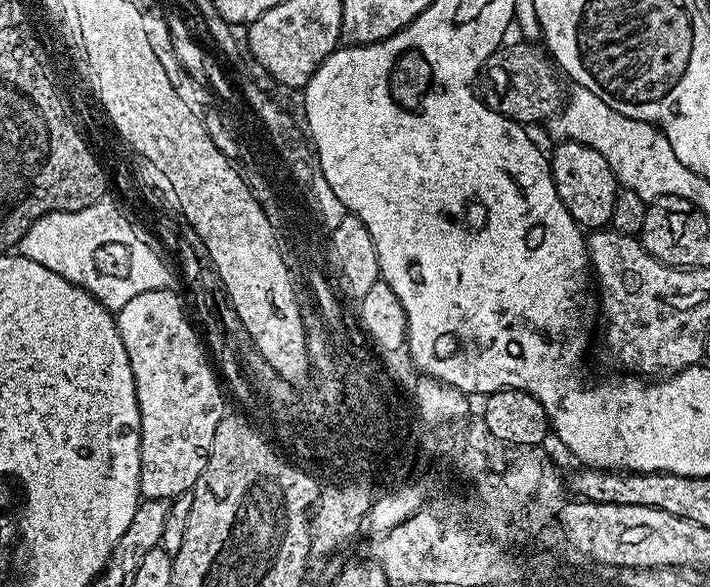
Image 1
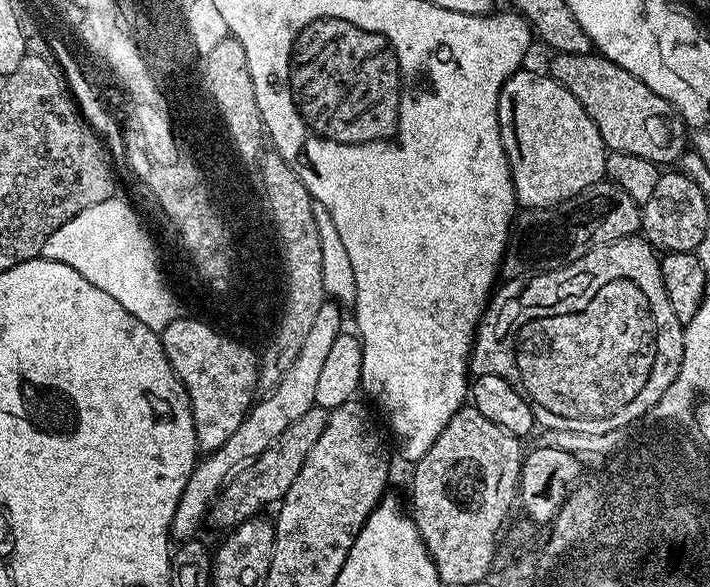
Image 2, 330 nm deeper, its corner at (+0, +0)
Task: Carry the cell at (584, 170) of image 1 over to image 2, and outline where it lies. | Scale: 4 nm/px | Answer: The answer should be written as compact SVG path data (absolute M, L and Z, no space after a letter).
M521 70L504 83L498 102L498 122L502 134L502 146L506 150L506 158L510 162L512 181L516 191L516 202L521 209L539 210L555 208L557 204L573 200L582 190L592 184L600 183L605 175L604 162L606 149L602 142L602 134L598 134L598 126L582 110L582 102L566 90L551 75L540 72Z

